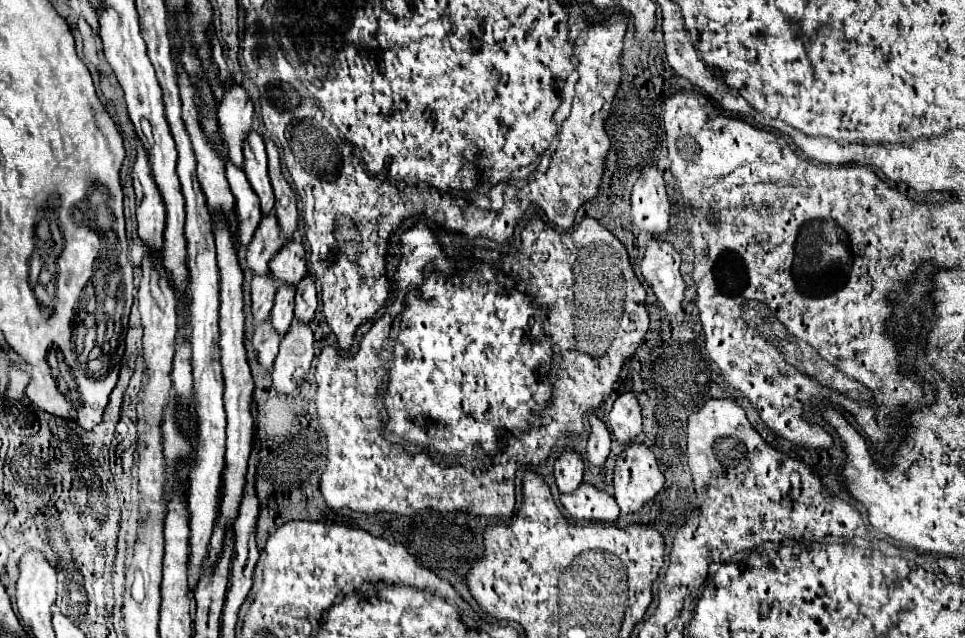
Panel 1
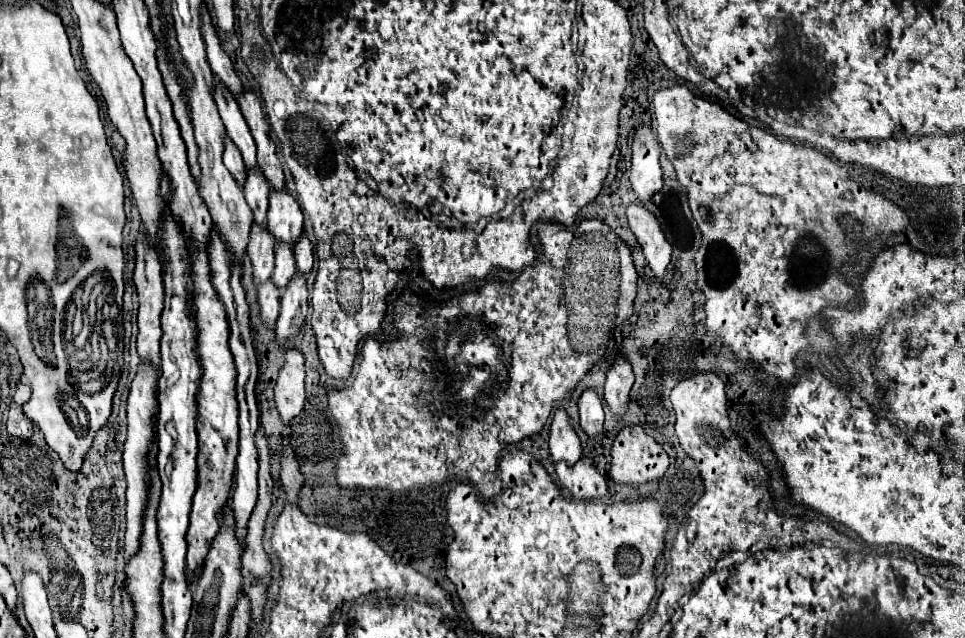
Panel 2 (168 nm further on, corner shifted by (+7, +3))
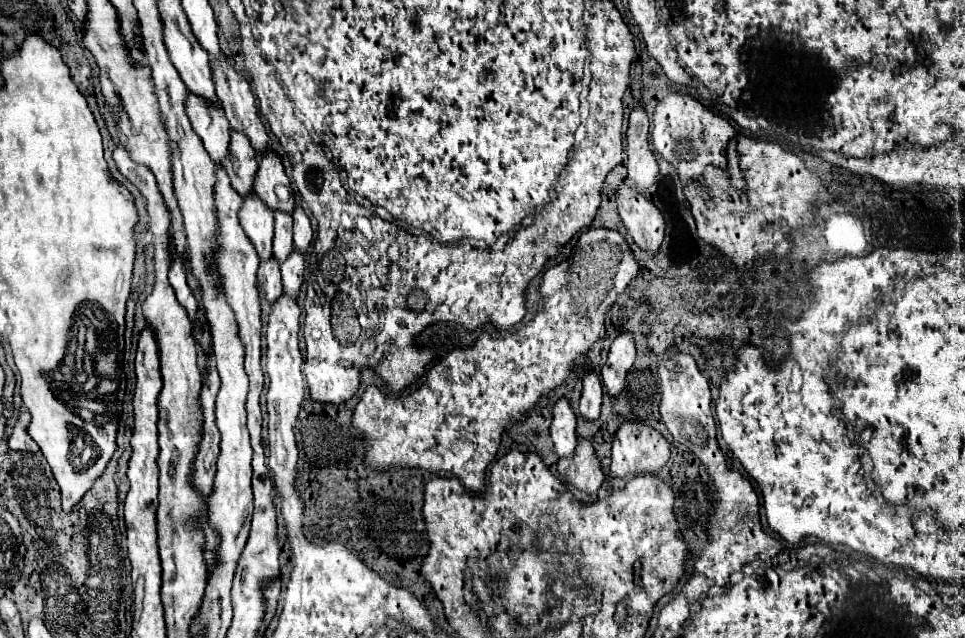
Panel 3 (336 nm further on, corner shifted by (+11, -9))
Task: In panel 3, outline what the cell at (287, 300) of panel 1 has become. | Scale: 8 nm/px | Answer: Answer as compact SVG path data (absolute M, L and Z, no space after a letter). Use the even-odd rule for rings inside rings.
M275 214L275 236L273 236L273 256L283 264L293 252L293 218L287 214Z

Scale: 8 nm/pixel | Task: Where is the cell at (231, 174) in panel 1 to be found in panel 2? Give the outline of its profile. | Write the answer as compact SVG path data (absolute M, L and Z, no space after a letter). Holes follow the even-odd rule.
M225 134L223 162L225 162L227 170L235 176L235 180L237 180L239 184L243 184L243 182L245 182L245 162L243 162L243 158L241 158L241 154L239 154L239 148L231 142L231 138L227 138L227 134Z

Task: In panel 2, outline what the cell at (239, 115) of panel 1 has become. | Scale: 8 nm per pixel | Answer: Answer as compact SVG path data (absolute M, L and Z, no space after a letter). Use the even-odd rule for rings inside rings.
M203 2L203 40L207 46L207 60L211 64L215 78L219 82L223 82L237 96L243 90L243 84L241 84L237 72L233 70L233 60L229 58L229 54L223 48L221 38L217 36L217 30L213 26L213 20L211 20L211 14L209 14L205 2Z

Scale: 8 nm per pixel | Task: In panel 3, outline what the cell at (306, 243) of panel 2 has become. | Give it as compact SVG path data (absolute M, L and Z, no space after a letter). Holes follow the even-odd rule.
M297 206L295 214L293 214L293 244L295 244L295 250L299 250L301 254L307 252L307 248L311 244L311 238L313 238L313 230L311 230L309 218Z

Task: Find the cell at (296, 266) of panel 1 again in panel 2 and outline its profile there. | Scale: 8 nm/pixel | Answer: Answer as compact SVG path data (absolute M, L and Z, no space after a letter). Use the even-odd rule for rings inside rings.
M271 190L271 202L267 210L269 232L283 242L295 244L303 232L303 212L293 194L283 190Z

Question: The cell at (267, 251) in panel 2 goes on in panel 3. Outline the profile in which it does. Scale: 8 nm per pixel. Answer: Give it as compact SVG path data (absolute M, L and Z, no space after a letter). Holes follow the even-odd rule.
M245 198L243 210L239 212L241 226L255 246L261 260L271 258L271 240L273 240L273 214L259 202L259 198Z

